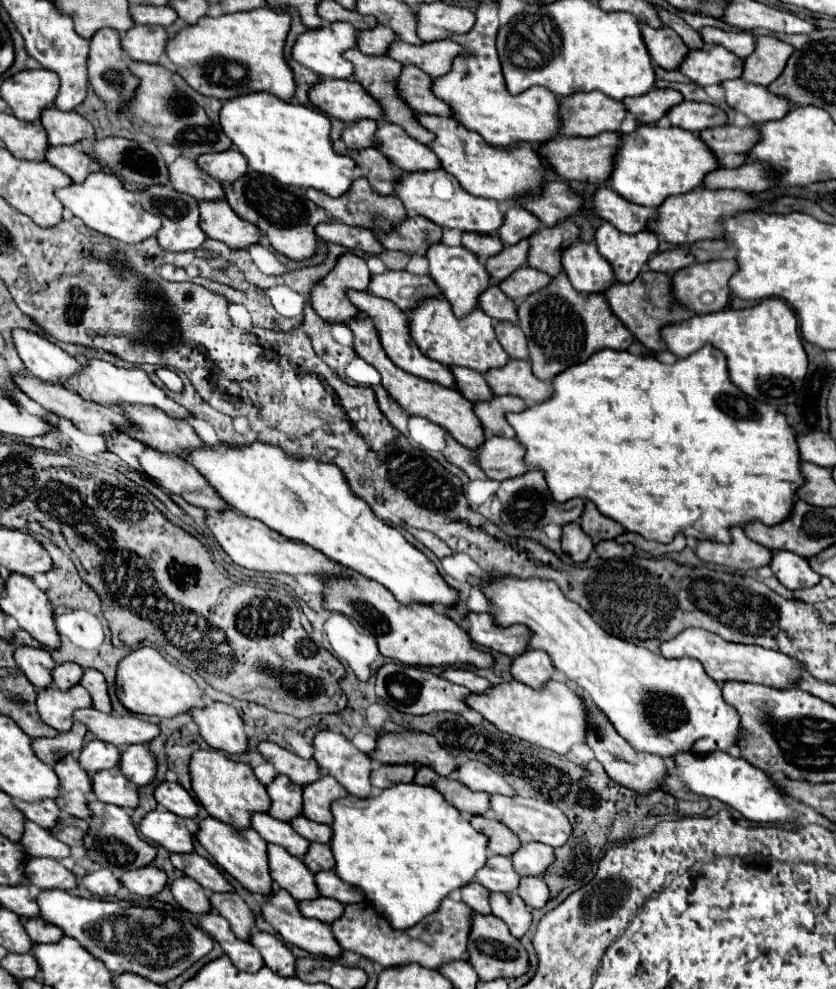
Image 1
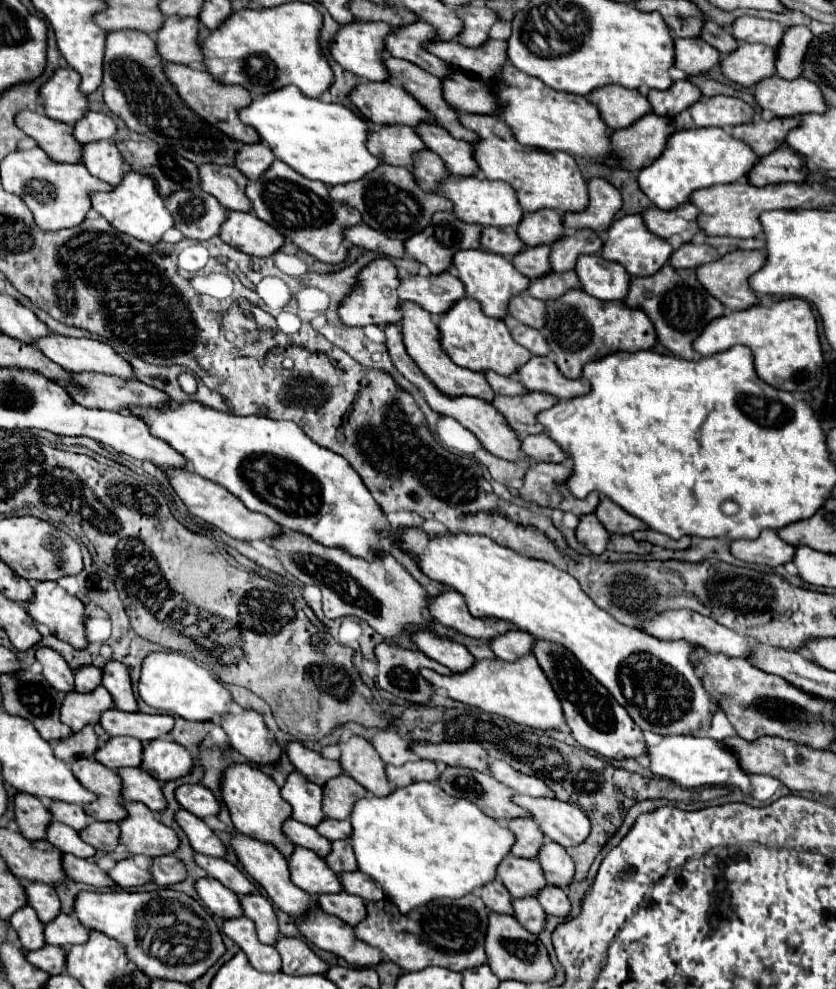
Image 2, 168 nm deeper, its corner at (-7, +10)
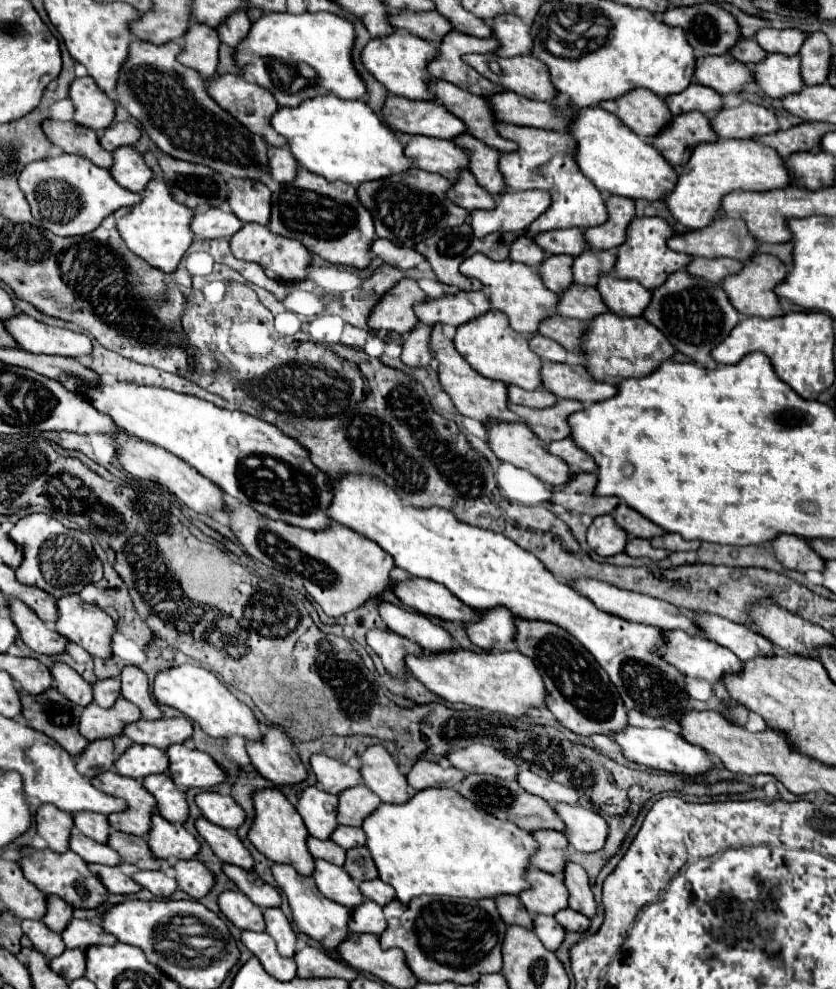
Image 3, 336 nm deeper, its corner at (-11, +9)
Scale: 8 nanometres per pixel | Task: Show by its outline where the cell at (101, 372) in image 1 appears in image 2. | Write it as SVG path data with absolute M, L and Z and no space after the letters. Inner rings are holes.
M51 332L49 336L39 338L35 346L65 370L93 370L131 378L131 366L127 366L127 362L107 342L93 338L69 338Z

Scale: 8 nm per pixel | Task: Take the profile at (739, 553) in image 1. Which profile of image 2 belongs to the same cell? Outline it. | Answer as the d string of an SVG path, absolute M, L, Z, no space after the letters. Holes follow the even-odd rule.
M763 530L757 540L733 540L731 554L749 564L775 568L793 560L795 546L783 542L775 530Z

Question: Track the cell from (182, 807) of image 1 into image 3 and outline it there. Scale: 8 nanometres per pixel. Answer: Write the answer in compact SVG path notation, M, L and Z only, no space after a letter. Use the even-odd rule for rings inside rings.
M203 791L195 795L195 803L203 817L225 829L237 829L245 821L243 809L231 799L231 795L219 795L213 791Z

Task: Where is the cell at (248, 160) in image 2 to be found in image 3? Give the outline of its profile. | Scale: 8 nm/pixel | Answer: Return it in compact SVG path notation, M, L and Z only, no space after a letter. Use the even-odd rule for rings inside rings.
M269 147L267 151L269 155L269 173L271 179L279 181L279 183L289 183L295 179L295 173L299 169L299 163L295 161L295 157L289 153L287 147Z

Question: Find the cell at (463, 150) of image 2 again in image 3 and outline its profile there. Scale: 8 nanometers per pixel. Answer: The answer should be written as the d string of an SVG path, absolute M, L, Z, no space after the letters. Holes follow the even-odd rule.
M469 133L457 135L453 139L453 143L457 143L459 149L467 151L467 159L471 159L471 167L469 171L475 175L477 183L481 187L485 187L491 195L499 195L505 187L503 177L497 169L497 161L499 161L499 151L485 145L483 141L475 139Z

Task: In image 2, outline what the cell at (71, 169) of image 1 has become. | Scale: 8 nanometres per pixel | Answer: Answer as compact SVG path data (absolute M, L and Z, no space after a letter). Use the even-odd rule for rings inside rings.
M99 140L83 146L83 164L87 170L111 186L117 186L127 174L127 162L113 140Z

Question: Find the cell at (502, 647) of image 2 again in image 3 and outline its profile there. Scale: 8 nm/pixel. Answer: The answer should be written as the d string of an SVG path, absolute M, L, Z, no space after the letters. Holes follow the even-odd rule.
M505 607L487 611L481 621L465 629L471 643L483 651L505 651L515 643L515 617Z

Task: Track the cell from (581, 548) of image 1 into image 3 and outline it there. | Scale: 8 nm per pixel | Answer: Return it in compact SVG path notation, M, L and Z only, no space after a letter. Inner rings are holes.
M601 515L601 517L595 517L591 523L591 527L587 531L587 543L597 555L609 557L609 555L617 555L625 549L627 535L613 521L611 515Z

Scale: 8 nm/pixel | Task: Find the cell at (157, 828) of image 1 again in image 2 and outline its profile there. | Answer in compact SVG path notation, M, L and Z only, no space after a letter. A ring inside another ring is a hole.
M179 810L175 814L175 818L177 818L177 824L189 836L191 846L193 846L195 852L207 854L207 856L213 856L213 858L223 858L227 854L225 844L215 836L215 832L201 818L193 816L187 810Z

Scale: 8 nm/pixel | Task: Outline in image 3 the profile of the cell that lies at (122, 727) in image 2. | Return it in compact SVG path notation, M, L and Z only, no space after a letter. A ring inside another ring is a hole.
M161 717L157 721L139 719L135 723L127 723L123 727L123 735L127 735L133 743L153 745L157 749L167 749L173 743L183 743L191 737L193 727L185 717Z

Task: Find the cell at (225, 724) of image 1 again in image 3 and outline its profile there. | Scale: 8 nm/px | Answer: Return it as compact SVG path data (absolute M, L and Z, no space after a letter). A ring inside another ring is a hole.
M267 727L259 741L245 741L245 747L253 767L273 785L295 785L307 777L291 739L277 727Z

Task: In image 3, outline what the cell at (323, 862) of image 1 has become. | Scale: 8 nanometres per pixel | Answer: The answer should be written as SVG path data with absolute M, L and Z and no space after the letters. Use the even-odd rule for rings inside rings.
M363 845L353 847L353 849L347 851L347 859L345 859L345 865L343 867L355 879L355 883L361 883L361 881L367 881L367 879L375 879L377 877L373 859L371 859L369 851Z

